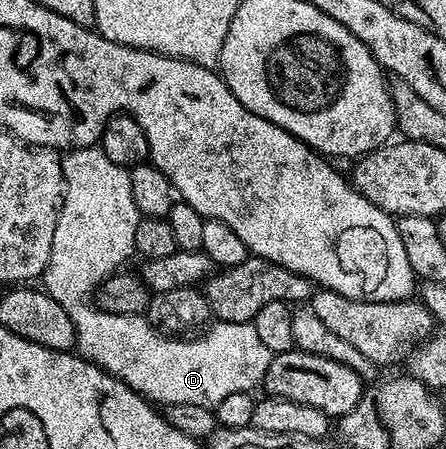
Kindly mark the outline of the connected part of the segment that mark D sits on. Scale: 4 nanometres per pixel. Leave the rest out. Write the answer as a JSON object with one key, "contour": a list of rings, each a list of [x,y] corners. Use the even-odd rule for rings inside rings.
{"contour":[[[100,145],[66,153],[62,168],[66,191],[55,224],[55,240],[51,240],[51,260],[43,275],[43,289],[65,309],[67,316],[71,316],[77,336],[76,353],[106,370],[112,378],[130,386],[136,394],[142,394],[162,407],[199,404],[216,408],[227,396],[256,391],[256,386],[258,389],[265,381],[274,353],[263,344],[253,322],[214,321],[202,338],[180,342],[177,336],[170,336],[154,326],[145,314],[116,314],[97,309],[91,301],[97,287],[118,273],[119,268],[124,267],[121,265],[135,254],[135,228],[139,215],[131,196],[129,170],[115,164],[115,160],[101,151]]]}

